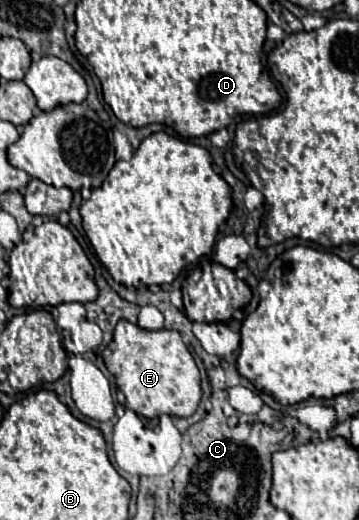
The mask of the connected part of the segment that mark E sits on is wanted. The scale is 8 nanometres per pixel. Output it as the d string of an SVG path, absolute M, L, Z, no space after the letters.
M121 319L115 327L113 341L103 349L103 361L105 367L109 369L111 375L115 375L117 387L125 395L125 407L135 411L137 415L143 417L159 417L163 413L171 417L189 417L199 401L201 401L201 379L199 379L199 369L193 361L193 355L185 347L181 333L179 331L169 331L169 329L159 329L159 331L147 331L141 329L125 319Z

